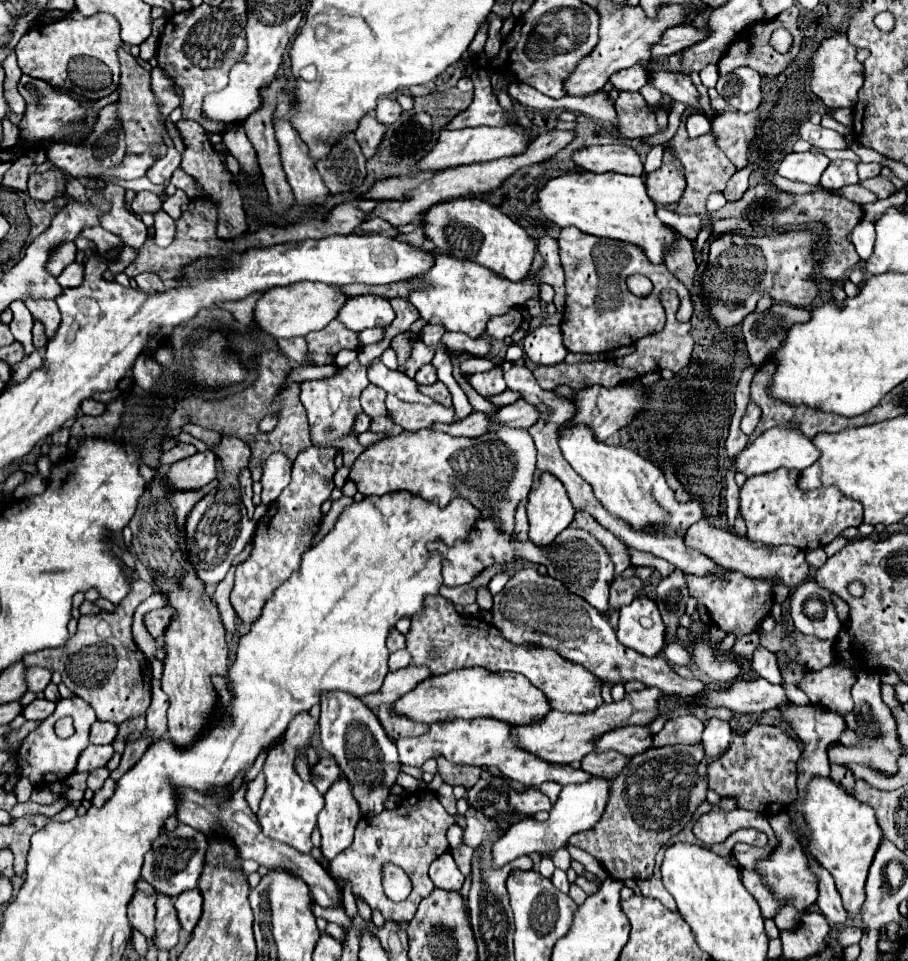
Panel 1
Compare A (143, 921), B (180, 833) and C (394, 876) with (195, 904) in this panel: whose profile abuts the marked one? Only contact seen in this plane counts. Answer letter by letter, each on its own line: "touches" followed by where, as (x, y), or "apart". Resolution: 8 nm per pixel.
A: apart
B: touches (185, 890)
C: apart

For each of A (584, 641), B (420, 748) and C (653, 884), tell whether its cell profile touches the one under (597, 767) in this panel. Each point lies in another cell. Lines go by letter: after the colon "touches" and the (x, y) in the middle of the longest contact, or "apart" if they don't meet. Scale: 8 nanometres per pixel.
A: apart
B: touches (587, 772)
C: apart

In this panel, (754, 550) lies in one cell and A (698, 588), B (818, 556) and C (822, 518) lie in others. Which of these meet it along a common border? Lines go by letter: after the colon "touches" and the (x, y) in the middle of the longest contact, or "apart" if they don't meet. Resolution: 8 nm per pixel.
A: touches (750, 576)
B: touches (805, 558)
C: touches (774, 545)

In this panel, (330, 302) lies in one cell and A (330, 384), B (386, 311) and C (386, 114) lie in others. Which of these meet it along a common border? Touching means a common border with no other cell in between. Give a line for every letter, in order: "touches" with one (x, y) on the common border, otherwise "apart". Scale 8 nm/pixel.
A: apart
B: touches (341, 307)
C: apart

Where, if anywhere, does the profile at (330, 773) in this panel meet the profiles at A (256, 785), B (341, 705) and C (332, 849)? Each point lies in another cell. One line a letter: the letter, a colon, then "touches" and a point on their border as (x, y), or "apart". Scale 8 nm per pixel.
A: apart
B: touches (337, 763)
C: touches (332, 785)

